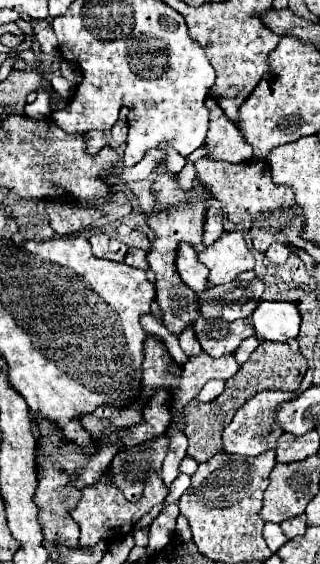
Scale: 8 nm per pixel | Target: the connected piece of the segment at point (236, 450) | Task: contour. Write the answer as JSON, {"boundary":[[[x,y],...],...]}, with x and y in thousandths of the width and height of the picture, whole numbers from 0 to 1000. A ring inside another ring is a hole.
{"boundary":[[[825,691],[781,706],[725,741],[725,748],[700,759],[700,801],[713,805],[756,805],[756,809],[806,809],[831,798],[863,794],[863,780],[881,773],[875,752],[863,748],[863,723],[881,713],[913,709],[913,695],[869,695],[869,691]]]}

